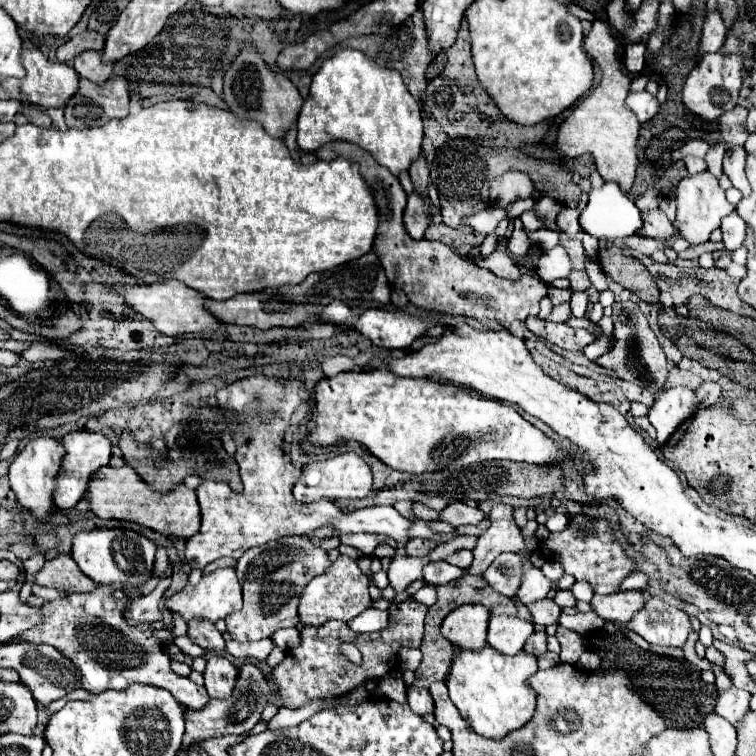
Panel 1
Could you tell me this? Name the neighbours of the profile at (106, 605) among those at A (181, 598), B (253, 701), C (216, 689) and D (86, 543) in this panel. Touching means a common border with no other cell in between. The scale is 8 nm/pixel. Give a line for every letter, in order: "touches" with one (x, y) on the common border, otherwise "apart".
A: apart
B: touches (197, 709)
C: touches (206, 692)
D: touches (118, 584)

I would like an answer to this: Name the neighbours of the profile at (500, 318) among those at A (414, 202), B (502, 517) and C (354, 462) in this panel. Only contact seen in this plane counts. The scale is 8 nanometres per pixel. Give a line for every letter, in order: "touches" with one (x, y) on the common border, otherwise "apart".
A: touches (404, 224)
B: apart
C: apart

